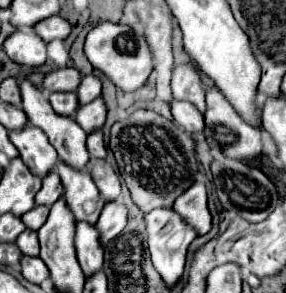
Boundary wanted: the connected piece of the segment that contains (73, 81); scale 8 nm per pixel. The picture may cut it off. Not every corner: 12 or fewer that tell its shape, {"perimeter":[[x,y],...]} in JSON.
{"perimeter":[[56,69],[44,77],[44,89],[76,91],[80,71]]}

